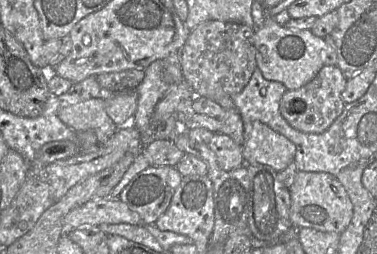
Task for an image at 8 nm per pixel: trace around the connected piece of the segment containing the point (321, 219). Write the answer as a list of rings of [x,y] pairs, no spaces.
[[[297,171],[290,194],[289,218],[292,226],[313,228],[321,232],[341,234],[353,217],[353,204],[337,178],[326,172]]]

